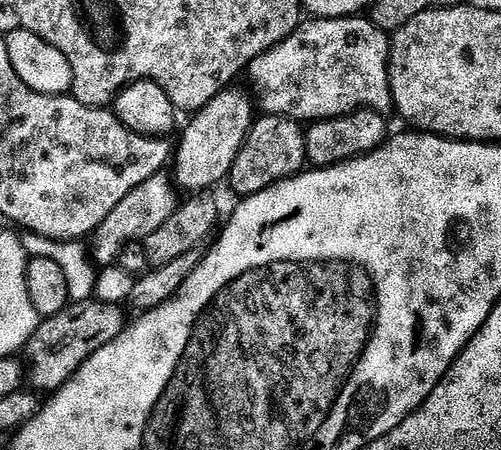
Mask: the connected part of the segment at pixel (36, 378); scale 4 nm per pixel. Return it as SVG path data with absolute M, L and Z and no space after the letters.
M89 300L87 303L72 303L62 313L54 317L43 320L40 326L36 328L36 334L28 340L26 354L32 358L32 371L30 367L30 383L37 392L45 391L51 393L56 391L64 384L67 379L71 379L72 374L90 358L93 353L110 341L116 340L121 335L124 328L127 327L128 317L126 317L125 308L121 304L105 303L102 300Z

